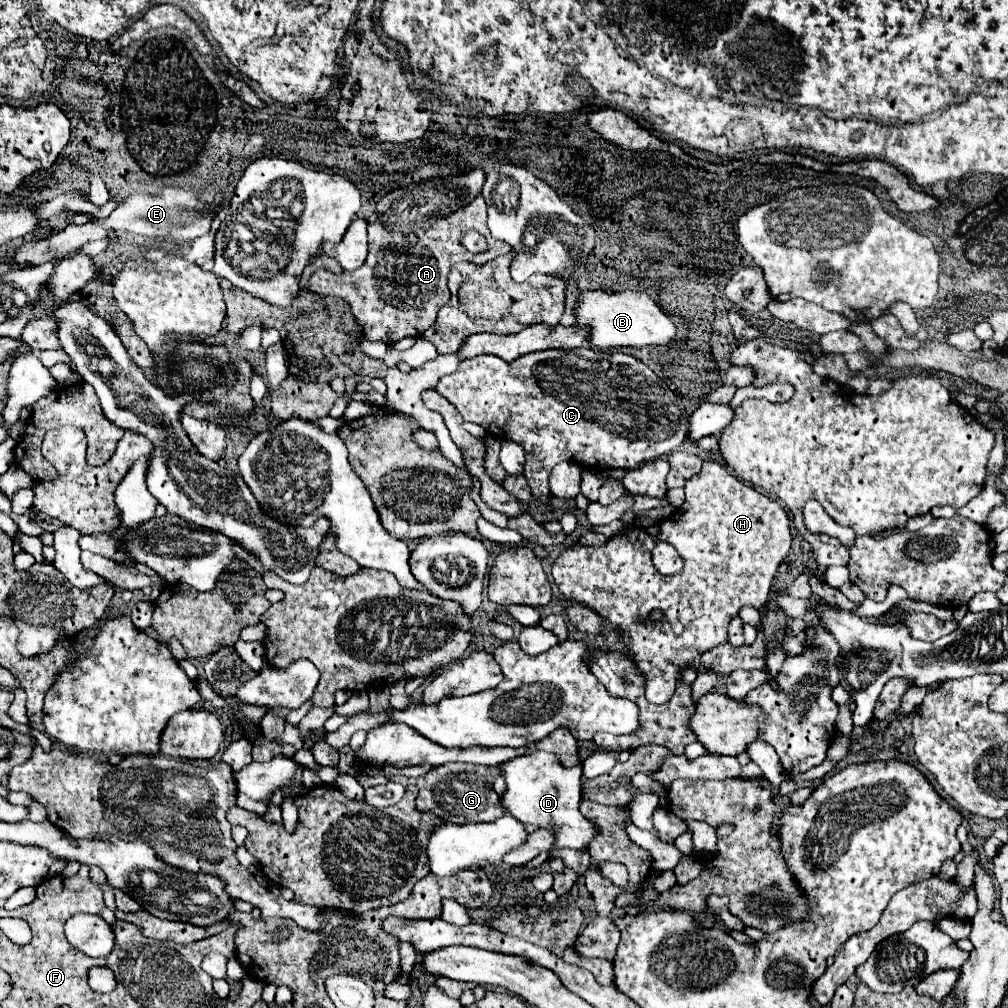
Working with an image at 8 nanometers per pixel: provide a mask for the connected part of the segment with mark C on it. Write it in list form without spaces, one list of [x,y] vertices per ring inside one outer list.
[[[591,346],[531,352],[513,362],[505,362],[497,356],[475,356],[463,360],[453,374],[443,376],[435,390],[459,410],[465,422],[479,424],[487,428],[487,434],[499,436],[501,440],[511,438],[525,448],[523,476],[529,482],[533,500],[545,514],[551,512],[549,474],[555,464],[575,462],[599,472],[607,468],[637,468],[647,460],[657,460],[659,456],[675,452],[687,438],[691,414],[687,400],[673,392],[649,366],[631,354],[619,350],[595,352]]]

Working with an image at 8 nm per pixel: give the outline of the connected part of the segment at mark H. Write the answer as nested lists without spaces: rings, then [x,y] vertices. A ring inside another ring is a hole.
[[[709,458],[703,462],[701,472],[687,480],[683,506],[669,518],[659,520],[657,530],[657,536],[653,536],[647,534],[647,528],[631,522],[621,534],[611,536],[603,546],[575,544],[555,560],[553,580],[567,602],[579,602],[591,608],[619,632],[623,644],[629,648],[631,660],[645,678],[647,700],[653,704],[667,704],[681,674],[691,668],[695,658],[719,644],[727,644],[727,628],[731,618],[737,616],[743,606],[753,606],[757,610],[765,606],[777,566],[787,556],[793,538],[787,510],[781,504],[769,500],[751,486],[745,486],[727,466]],[[657,540],[669,542],[683,558],[683,570],[679,574],[663,576],[655,570],[651,550]],[[653,610],[663,612],[663,620],[659,620],[659,624],[647,624],[647,620],[643,620],[643,616]]]

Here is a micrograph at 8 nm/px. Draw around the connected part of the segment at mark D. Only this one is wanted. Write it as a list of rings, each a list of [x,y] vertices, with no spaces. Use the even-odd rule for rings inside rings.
[[[535,750],[527,756],[517,756],[501,766],[503,778],[507,782],[507,792],[503,794],[503,806],[523,824],[533,824],[555,832],[553,848],[575,848],[587,850],[591,838],[597,838],[597,826],[587,820],[581,810],[581,766],[565,768],[553,752]]]

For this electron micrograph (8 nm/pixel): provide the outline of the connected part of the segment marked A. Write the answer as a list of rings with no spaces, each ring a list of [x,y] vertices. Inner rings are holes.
[[[477,196],[471,204],[456,210],[451,213],[451,216],[437,220],[437,224],[433,224],[431,228],[419,230],[419,234],[417,232],[399,234],[399,232],[387,230],[379,220],[371,220],[371,222],[367,220],[367,224],[369,224],[369,254],[379,256],[379,252],[371,252],[373,240],[387,240],[387,244],[391,244],[391,250],[385,252],[387,258],[365,262],[355,272],[343,270],[341,274],[333,274],[325,268],[319,268],[309,278],[307,288],[319,296],[333,295],[346,300],[357,324],[363,328],[363,335],[369,340],[385,340],[387,344],[397,342],[405,336],[423,334],[435,324],[439,308],[443,308],[451,296],[447,288],[447,274],[453,264],[463,260],[483,264],[511,250],[507,242],[491,236],[487,228],[487,206],[483,202],[483,196]],[[467,230],[477,230],[479,234],[485,236],[487,240],[485,252],[471,254],[463,250],[461,238]],[[461,252],[467,252],[467,254],[461,256]]]

